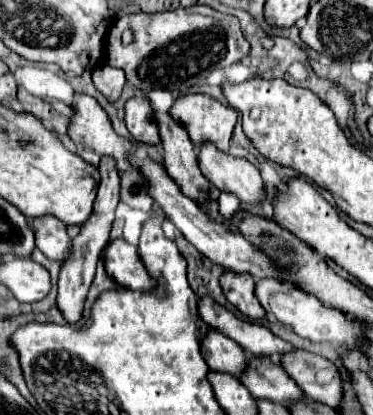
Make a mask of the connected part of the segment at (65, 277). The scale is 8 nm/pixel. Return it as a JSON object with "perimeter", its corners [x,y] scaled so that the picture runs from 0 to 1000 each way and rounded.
{"perimeter":[[[271,378],[265,388],[265,417],[271,417],[271,441],[255,480],[255,513],[249,523],[217,547],[212,566],[196,576],[196,610],[190,619],[169,634],[164,658],[158,658],[158,711],[153,711],[153,740],[169,754],[174,773],[185,783],[212,778],[223,759],[223,735],[244,692],[244,677],[255,667],[255,634],[276,605],[276,595],[292,581],[292,557],[298,537],[308,528],[308,499],[319,489],[319,412],[308,407],[308,383],[303,378]]]}

